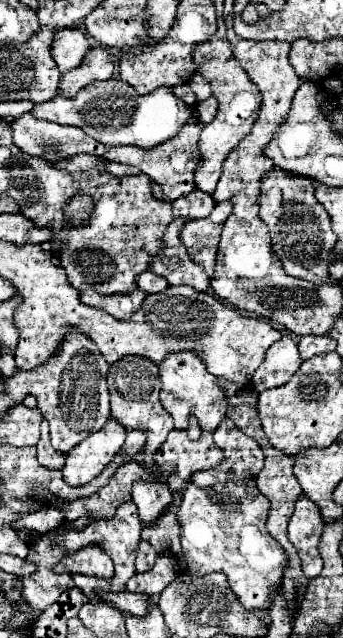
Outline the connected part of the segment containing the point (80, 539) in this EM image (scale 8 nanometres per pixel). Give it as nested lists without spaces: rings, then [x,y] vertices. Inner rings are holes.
[[[132,501],[122,503],[122,507],[118,507],[116,515],[112,519],[92,519],[90,525],[86,525],[81,530],[69,530],[59,540],[59,544],[63,546],[66,553],[74,553],[86,545],[98,545],[102,547],[102,551],[106,551],[106,555],[110,555],[112,563],[114,563],[114,577],[112,579],[96,579],[96,577],[74,577],[74,583],[78,589],[82,589],[82,593],[92,601],[92,603],[102,603],[100,599],[96,599],[96,591],[112,591],[112,593],[120,593],[126,591],[126,581],[136,573],[134,569],[134,561],[136,561],[136,551],[138,551],[138,543],[140,543],[140,531],[142,531],[142,523],[138,519],[138,509]]]

